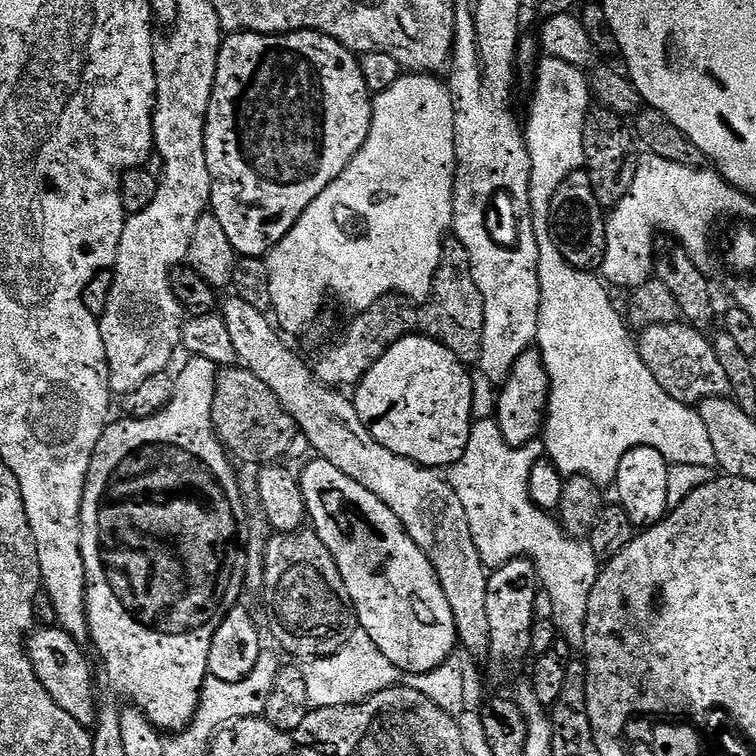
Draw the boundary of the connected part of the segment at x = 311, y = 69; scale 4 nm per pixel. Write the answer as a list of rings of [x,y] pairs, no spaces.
[[[302,28],[279,34],[263,32],[234,32],[221,43],[218,70],[214,78],[214,90],[208,107],[208,121],[204,127],[204,149],[206,150],[206,166],[212,179],[211,215],[222,222],[222,230],[226,230],[226,238],[230,238],[230,246],[234,246],[237,257],[267,257],[276,245],[286,238],[286,234],[302,218],[302,214],[346,170],[346,166],[362,150],[372,125],[373,93],[366,86],[366,78],[362,76],[362,66],[357,53],[342,42],[310,28]]]

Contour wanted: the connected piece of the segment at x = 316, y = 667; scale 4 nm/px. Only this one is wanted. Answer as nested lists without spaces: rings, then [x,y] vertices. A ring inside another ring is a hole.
[[[363,630],[349,635],[343,647],[332,656],[318,656],[303,665],[308,703],[313,709],[344,708],[348,704],[363,704],[374,694],[401,683],[402,673]],[[349,680],[352,684],[350,688]]]

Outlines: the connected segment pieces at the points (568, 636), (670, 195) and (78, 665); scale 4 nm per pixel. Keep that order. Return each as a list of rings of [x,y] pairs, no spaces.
[[[480,417],[473,423],[470,442],[462,458],[451,465],[448,481],[458,496],[463,509],[466,510],[467,522],[470,525],[471,537],[478,548],[485,567],[490,570],[506,565],[510,560],[529,559],[536,568],[537,581],[546,590],[551,602],[551,621],[563,643],[569,648],[583,649],[585,644],[585,622],[589,612],[590,594],[597,584],[600,561],[589,539],[569,537],[559,521],[543,508],[538,507],[530,498],[529,478],[532,464],[543,459],[545,455],[544,441],[537,438],[521,446],[509,445],[502,437],[501,428],[491,417]]]
[[[651,154],[645,157],[637,163],[634,182],[626,198],[606,216],[608,229],[602,276],[609,285],[617,284],[627,290],[636,289],[653,275],[656,228],[665,228],[680,239],[677,240],[679,247],[692,257],[701,258],[707,254],[708,243],[712,240],[712,223],[727,212],[742,211],[750,203],[745,193],[732,187],[715,170],[682,166]]]
[[[37,627],[27,637],[26,647],[34,666],[34,674],[38,674],[38,682],[42,682],[46,694],[50,694],[50,698],[54,698],[54,702],[58,702],[58,706],[70,714],[70,718],[74,718],[83,728],[91,729],[98,720],[98,707],[96,708],[96,692],[92,689],[92,672],[84,665],[81,641],[75,640],[64,628],[51,627]]]

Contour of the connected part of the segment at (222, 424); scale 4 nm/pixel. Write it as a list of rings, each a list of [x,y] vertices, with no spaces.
[[[226,366],[217,371],[212,424],[224,444],[230,440],[288,440],[294,444],[298,436],[296,423],[278,402],[277,395],[257,375],[243,366]]]

